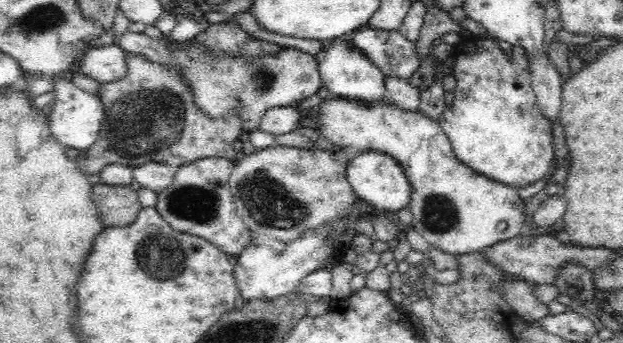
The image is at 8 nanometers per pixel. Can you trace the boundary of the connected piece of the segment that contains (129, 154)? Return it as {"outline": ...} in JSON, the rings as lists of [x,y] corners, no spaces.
{"outline":[[[125,52],[125,59],[127,59],[127,74],[121,80],[99,83],[97,96],[103,105],[104,119],[100,137],[93,143],[93,146],[82,150],[76,158],[76,164],[82,174],[95,175],[109,164],[135,169],[147,162],[157,162],[174,169],[201,158],[215,156],[230,160],[233,164],[237,163],[233,143],[238,140],[242,131],[242,120],[234,114],[234,110],[223,118],[205,116],[205,113],[201,112],[195,104],[190,88],[178,74],[178,68],[161,66],[133,52]]]}

